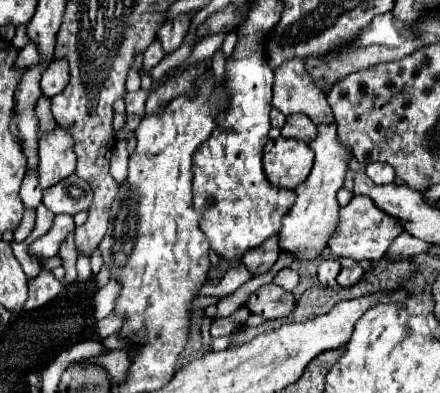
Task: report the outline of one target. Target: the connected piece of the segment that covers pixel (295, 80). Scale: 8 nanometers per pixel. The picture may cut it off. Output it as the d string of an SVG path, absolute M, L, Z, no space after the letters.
M294 57L284 61L274 77L274 97L272 105L284 115L304 113L314 123L330 123L334 119L326 95L320 95L308 75L304 75L304 61Z

